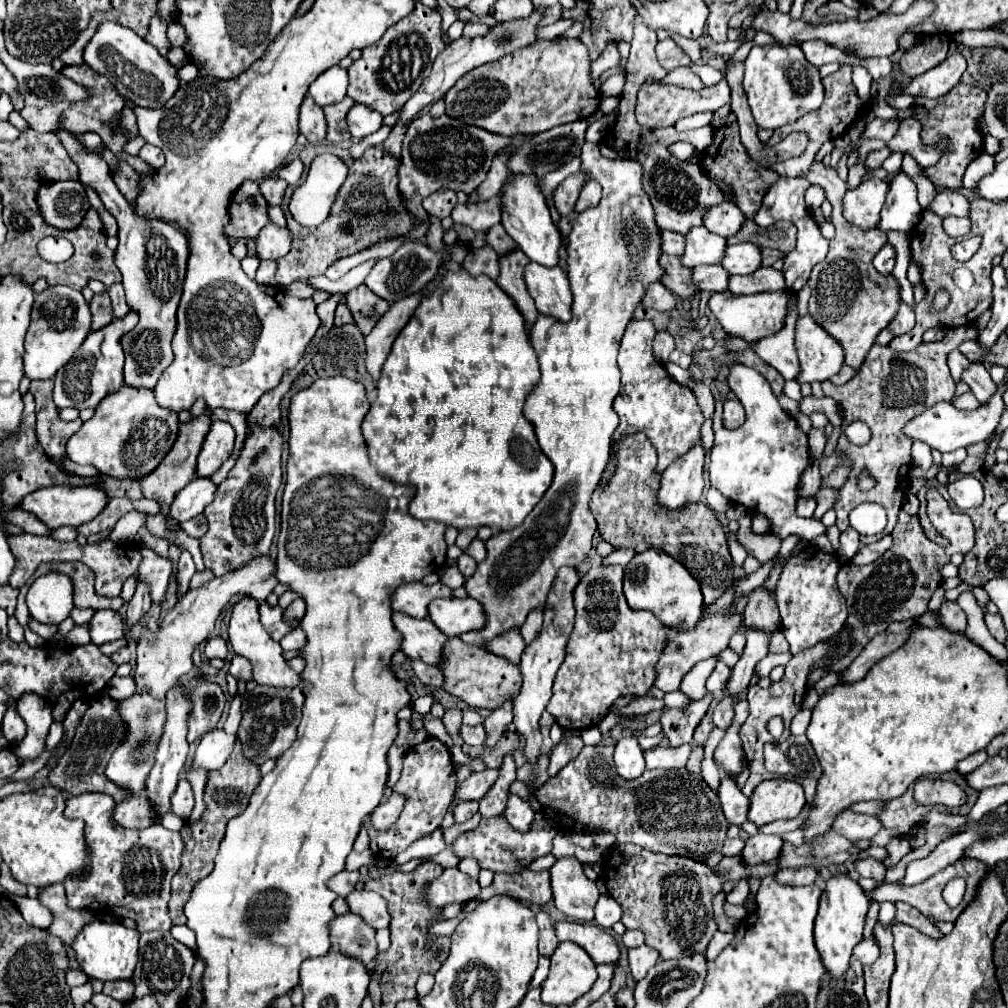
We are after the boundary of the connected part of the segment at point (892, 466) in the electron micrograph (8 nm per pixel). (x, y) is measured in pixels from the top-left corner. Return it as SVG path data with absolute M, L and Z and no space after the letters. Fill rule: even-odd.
M975 324L961 326L961 328L949 328L947 336L941 342L933 342L933 344L923 342L913 352L893 352L889 346L873 344L873 348L869 350L869 354L867 354L863 366L859 368L857 376L853 376L847 384L835 386L831 380L825 380L821 384L823 394L837 400L837 404L841 406L843 426L847 426L855 420L861 420L871 428L869 444L855 446L855 444L849 442L849 438L845 434L841 434L839 442L837 442L837 448L831 452L831 456L821 456L819 458L819 472L821 472L823 478L827 478L845 460L851 462L849 478L837 490L839 496L837 496L835 506L833 506L833 510L837 512L837 528L839 530L847 528L847 516L857 504L877 502L887 510L889 524L881 534L863 538L863 540L867 540L863 544L877 542L881 536L891 534L891 530L897 524L901 502L903 502L903 496L905 496L905 490L907 490L907 484L909 484L907 474L909 474L909 466L911 466L911 446L913 446L913 440L909 440L905 436L905 432L901 432L901 428L905 428L905 424L909 420L913 420L913 416L919 416L921 412L925 412L933 404L953 400L955 382L949 374L947 354L951 350L955 350L963 340L975 340L977 334L979 334L979 328ZM863 468L867 468L877 478L877 486L871 492L861 492L857 488L857 474Z

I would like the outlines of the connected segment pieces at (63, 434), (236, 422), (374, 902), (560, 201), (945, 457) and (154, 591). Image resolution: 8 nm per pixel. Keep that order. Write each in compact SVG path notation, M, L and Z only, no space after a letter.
M39 380L31 382L29 392L35 396L37 404L37 440L45 448L47 456L53 460L65 460L69 464L69 470L79 476L99 476L99 472L93 466L81 466L73 464L65 456L65 444L67 440L81 428L81 420L63 422L57 414L57 406L53 404L53 380Z
M215 408L213 410L213 416L219 418L219 420L225 420L229 422L235 432L237 432L237 438L235 438L235 448L233 448L233 456L237 456L241 450L243 450L243 442L247 438L247 416L243 412L231 412L231 410L223 410L223 408Z
M355 890L347 896L349 910L353 914L359 914L367 924L373 928L387 928L389 926L389 910L385 900L377 896L377 892L367 892L367 890Z
M577 172L577 174L569 176L567 180L563 180L557 186L557 190L555 190L555 206L557 206L561 216L565 216L565 218L573 216L583 182L585 182L585 176L581 172Z
M959 448L953 452L942 454L942 464L946 467L952 467L960 464L966 458L966 449Z
M143 548L143 562L137 568L137 582L145 580L145 584L149 584L149 596L151 596L151 604L163 604L165 594L167 594L167 586L169 586L169 578L173 574L173 564L169 558L157 554L151 548Z

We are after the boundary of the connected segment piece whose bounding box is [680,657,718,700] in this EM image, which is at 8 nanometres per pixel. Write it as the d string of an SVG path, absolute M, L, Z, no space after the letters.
M716 657L697 663L683 678L680 690L693 700L702 699L706 693L706 680L713 671L716 663Z

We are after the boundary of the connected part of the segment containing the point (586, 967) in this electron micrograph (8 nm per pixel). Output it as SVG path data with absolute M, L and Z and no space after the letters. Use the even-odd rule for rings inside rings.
M561 942L551 956L551 970L541 984L541 1000L545 1004L573 1004L597 980L595 964L589 954L569 942Z

